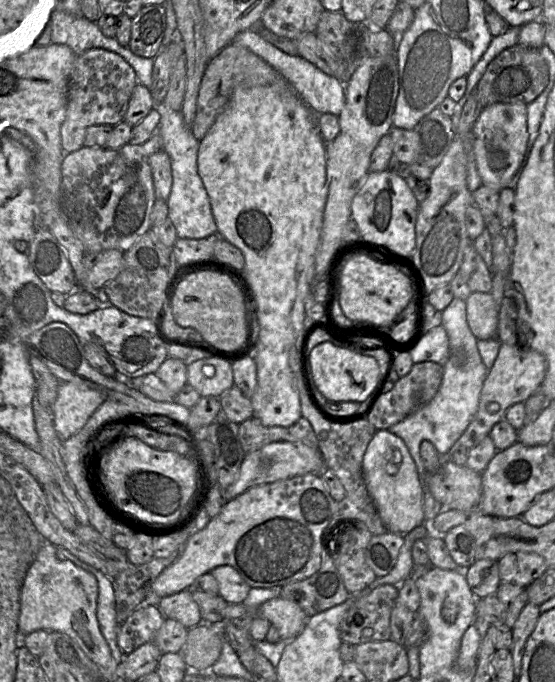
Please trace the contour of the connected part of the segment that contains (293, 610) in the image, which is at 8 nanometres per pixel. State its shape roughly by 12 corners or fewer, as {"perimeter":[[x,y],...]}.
{"perimeter":[[273,598],[258,608],[284,641],[304,629],[307,615],[295,602]]}

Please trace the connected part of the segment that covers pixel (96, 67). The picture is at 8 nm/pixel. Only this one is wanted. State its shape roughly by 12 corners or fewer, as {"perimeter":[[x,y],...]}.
{"perimeter":[[114,52],[75,53],[64,152],[123,121],[137,82]]}

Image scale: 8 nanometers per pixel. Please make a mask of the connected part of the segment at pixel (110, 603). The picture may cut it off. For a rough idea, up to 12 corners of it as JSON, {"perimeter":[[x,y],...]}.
{"perimeter":[[57,547],[58,557],[92,573],[98,582],[96,616],[111,654],[120,664],[124,654],[117,643],[118,623],[112,580]]}

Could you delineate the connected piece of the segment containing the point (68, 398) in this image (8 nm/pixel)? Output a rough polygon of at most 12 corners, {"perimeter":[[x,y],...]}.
{"perimeter":[[61,382],[51,410],[60,441],[82,429],[105,400]]}

